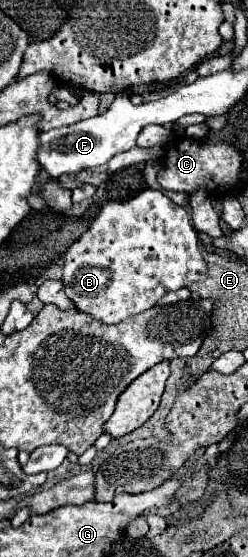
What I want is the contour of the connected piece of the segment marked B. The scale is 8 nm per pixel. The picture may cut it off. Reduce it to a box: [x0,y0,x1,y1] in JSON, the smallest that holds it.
[63,188,207,324]

